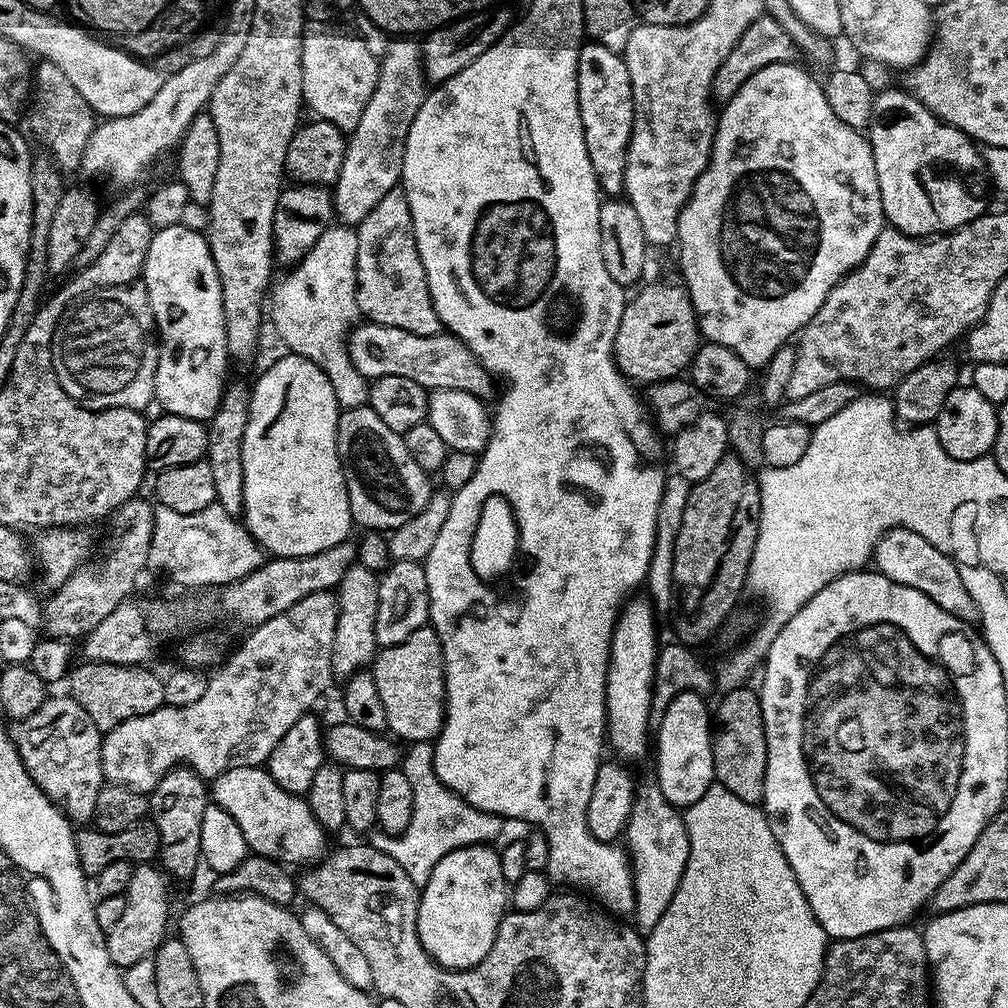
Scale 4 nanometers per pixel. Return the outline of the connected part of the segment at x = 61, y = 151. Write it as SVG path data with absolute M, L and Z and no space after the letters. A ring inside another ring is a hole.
M40 60L34 68L34 87L30 93L30 112L32 108L32 132L41 140L43 151L54 158L60 171L71 174L80 168L86 146L98 123L92 107L74 90L70 78L50 60Z

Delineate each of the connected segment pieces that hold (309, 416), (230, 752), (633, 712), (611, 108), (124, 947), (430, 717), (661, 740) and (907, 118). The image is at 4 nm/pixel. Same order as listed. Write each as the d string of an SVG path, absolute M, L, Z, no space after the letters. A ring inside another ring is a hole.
M284 354L257 378L256 385L251 385L246 434L242 442L242 523L265 553L273 557L313 556L349 539L351 532L348 531L354 528L354 521L336 449L336 424L340 414L330 378L326 378L320 365L305 356Z
M315 592L306 598L302 598L302 602L290 606L290 610L286 610L282 614L278 614L274 618L262 622L257 628L251 629L245 635L249 636L237 646L236 653L213 676L211 674L207 679L207 688L204 691L204 695L198 700L185 707L164 705L158 710L152 711L150 714L127 719L126 722L120 723L103 735L102 766L105 779L111 783L124 784L136 791L148 794L156 788L158 782L162 780L170 769L179 766L187 766L194 769L199 776L203 776L206 780L220 776L226 769L261 767L264 763L267 763L269 754L273 752L274 746L281 741L282 736L286 734L287 730L290 730L291 726L294 726L298 718L307 715L313 709L311 707L327 690L330 682L333 683L332 651L334 650L334 630L337 626L338 606L336 605L335 595L332 592Z
M632 598L620 610L616 629L612 635L612 649L608 655L608 685L606 686L606 740L625 761L640 760L650 752L648 719L653 719L652 691L655 678L656 657L656 615L657 609L651 599Z
M585 42L580 45L580 53L578 54L578 110L582 118L582 130L586 134L586 150L590 154L590 166L594 166L594 174L600 183L600 191L608 198L619 197L624 191L626 154L634 126L634 90L630 86L630 70L626 70L626 62L621 53L595 42Z
M155 863L136 864L130 874L128 891L124 896L126 910L122 910L122 918L118 918L115 926L106 934L104 949L110 954L110 958L115 962L117 968L123 970L134 966L134 962L149 959L156 949L164 943L168 928L168 888L164 885L166 876Z
M419 628L406 642L380 648L370 671L374 682L378 682L378 695L386 709L387 731L412 744L435 741L444 725L444 655L442 642L434 629Z
M682 692L670 702L663 715L659 717L660 733L654 736L654 756L656 752L655 783L659 784L668 803L677 810L687 810L715 781L714 758L712 757L712 720L710 708L704 705L705 697L696 692Z
M900 88L877 91L872 102L872 123L866 129L872 145L874 166L878 170L878 186L882 194L885 221L907 236L931 238L961 228L985 215L984 195L990 189L986 160L981 149L954 126L944 124L911 92Z

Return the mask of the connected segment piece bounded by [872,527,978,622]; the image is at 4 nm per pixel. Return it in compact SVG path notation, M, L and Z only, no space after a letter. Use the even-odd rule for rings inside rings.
M889 528L872 552L875 571L880 572L890 582L898 582L902 586L910 586L914 590L922 590L926 598L938 602L946 614L954 614L954 618L965 622L977 619L976 603L970 598L970 590L962 582L958 574L958 566L951 556L942 554L938 546L930 546L922 534L914 534L914 530L905 528Z

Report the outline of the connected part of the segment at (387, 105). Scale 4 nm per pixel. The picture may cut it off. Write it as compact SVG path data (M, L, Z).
M396 38L389 43L386 54L380 60L378 86L374 88L374 94L366 104L358 126L347 137L346 158L342 158L342 174L338 174L334 185L334 212L339 219L340 216L344 219L341 221L345 225L359 226L366 214L370 214L370 210L374 210L374 206L382 200L383 195L401 183L404 175L406 138L410 134L414 114L418 114L426 95L424 66L420 63L420 44L412 40L415 39Z

